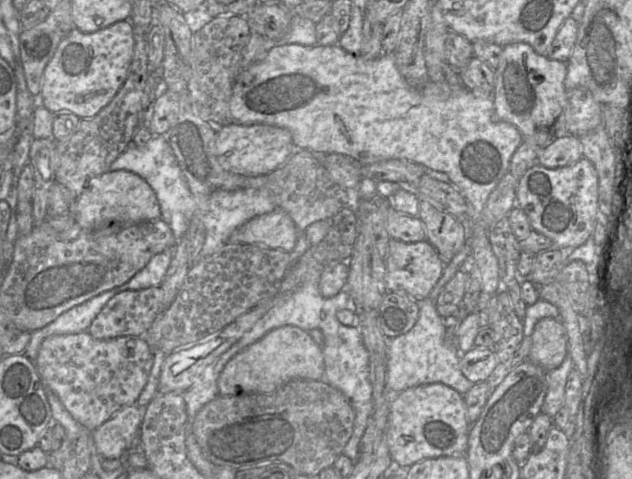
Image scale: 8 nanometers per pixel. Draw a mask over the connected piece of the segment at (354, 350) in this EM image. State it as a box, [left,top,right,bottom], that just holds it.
[302,294,373,461]

